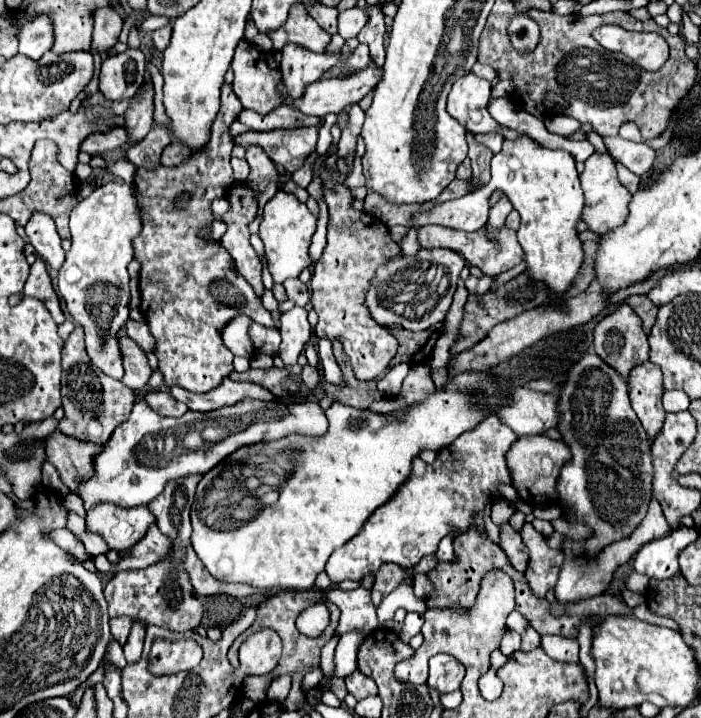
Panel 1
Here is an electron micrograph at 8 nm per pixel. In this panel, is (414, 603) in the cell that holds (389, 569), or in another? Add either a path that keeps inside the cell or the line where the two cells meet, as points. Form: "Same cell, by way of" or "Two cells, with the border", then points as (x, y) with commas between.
Two cells, with the border (377, 605), (380, 605), (390, 592), (395, 591), (409, 577)

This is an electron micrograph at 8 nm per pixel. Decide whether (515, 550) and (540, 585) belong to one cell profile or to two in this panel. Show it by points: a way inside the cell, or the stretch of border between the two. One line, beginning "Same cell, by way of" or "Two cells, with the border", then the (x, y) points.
Two cells, with the border (520, 531), (521, 538), (523, 539), (525, 546), (527, 546), (527, 549), (529, 550), (528, 565), (524, 573)

